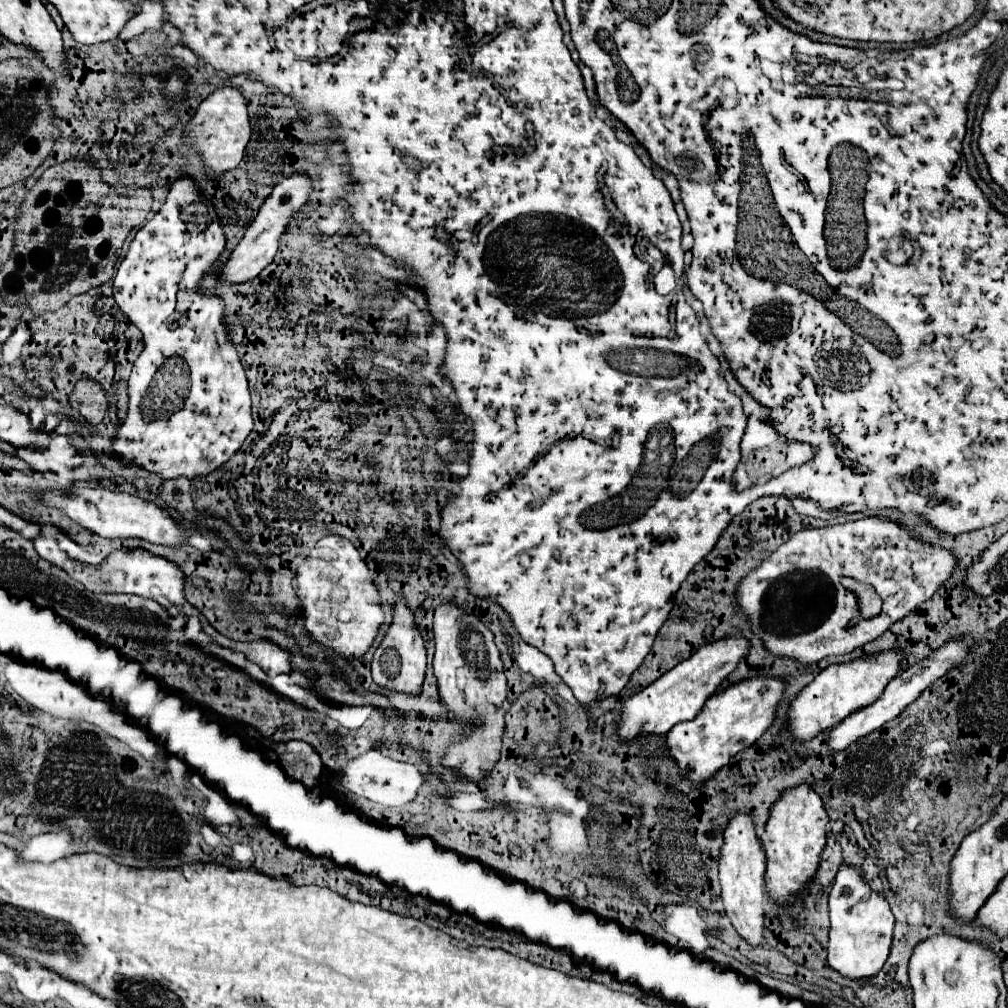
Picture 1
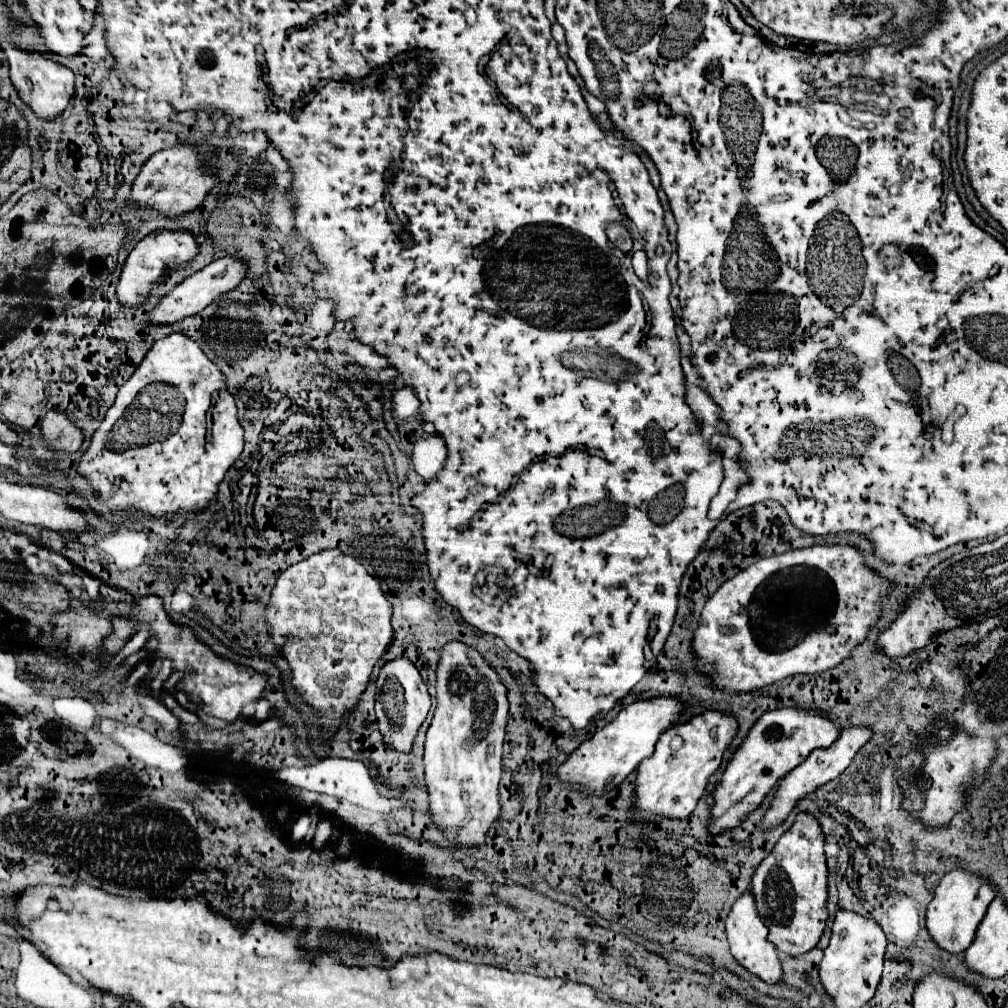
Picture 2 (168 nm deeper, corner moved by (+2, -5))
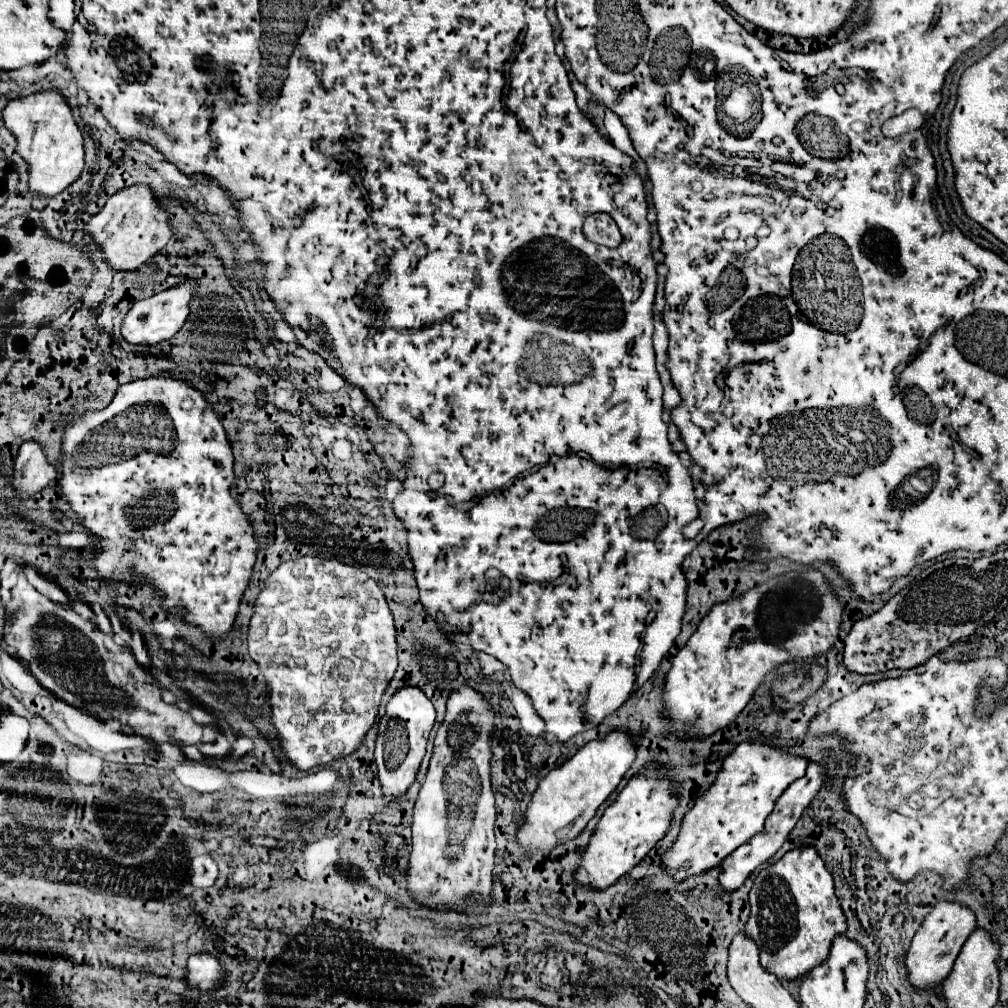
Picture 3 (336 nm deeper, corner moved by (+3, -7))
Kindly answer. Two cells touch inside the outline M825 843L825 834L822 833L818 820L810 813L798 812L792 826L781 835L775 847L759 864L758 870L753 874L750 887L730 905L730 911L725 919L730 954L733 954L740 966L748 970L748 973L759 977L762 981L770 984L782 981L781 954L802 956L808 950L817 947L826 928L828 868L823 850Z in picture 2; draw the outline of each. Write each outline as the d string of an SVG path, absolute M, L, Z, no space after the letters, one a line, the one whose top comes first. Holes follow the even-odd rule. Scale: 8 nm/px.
M798 812L792 826L754 872L750 888L759 917L769 929L768 939L779 954L800 957L817 947L828 919L828 868L823 845L825 834L810 813Z
M750 887L738 896L734 904L730 905L730 911L725 919L725 928L730 954L733 954L740 966L770 984L782 981L781 954L768 939L769 929L757 913L755 896Z

